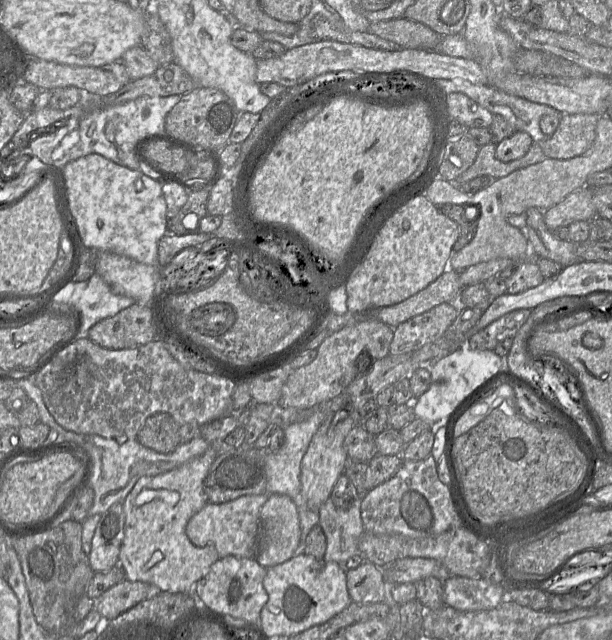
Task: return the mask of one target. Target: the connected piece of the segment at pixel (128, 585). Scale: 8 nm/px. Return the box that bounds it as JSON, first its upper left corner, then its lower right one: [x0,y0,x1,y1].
[95,579,160,621]

